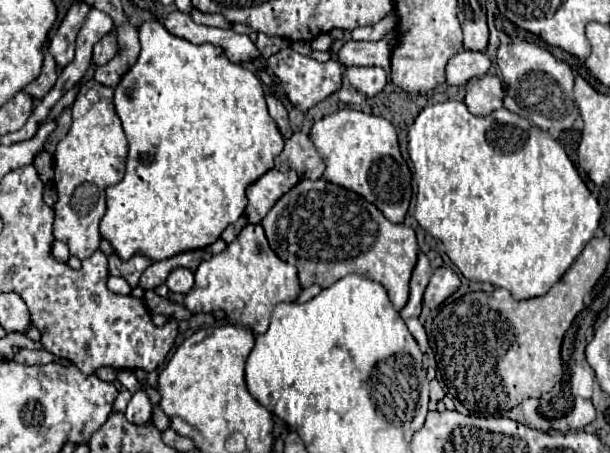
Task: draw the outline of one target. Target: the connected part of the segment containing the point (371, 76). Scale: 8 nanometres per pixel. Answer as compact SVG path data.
M347 68L347 78L353 84L353 88L357 88L361 94L365 96L375 96L385 88L385 72L381 68Z

